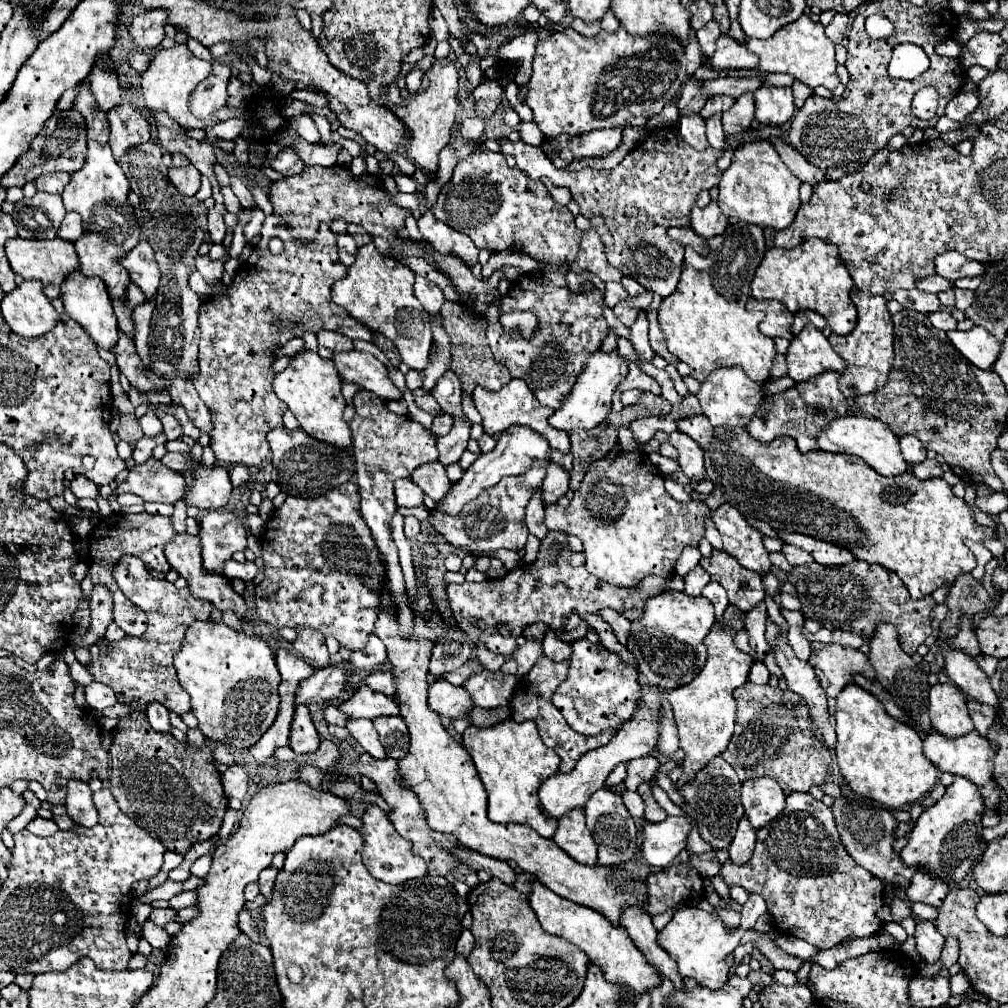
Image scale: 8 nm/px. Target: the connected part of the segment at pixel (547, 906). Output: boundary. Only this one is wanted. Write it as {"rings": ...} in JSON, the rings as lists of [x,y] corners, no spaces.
{"rings":[[[537,878],[531,880],[529,904],[535,910],[545,932],[559,936],[559,938],[575,944],[577,948],[581,948],[589,956],[589,960],[603,970],[603,974],[609,982],[629,986],[631,990],[635,990],[635,994],[643,994],[647,988],[653,988],[661,982],[659,976],[655,974],[653,966],[647,964],[643,954],[627,954],[627,944],[621,944],[621,940],[617,940],[617,926],[611,924],[601,912],[557,896],[547,886],[543,886]]]}

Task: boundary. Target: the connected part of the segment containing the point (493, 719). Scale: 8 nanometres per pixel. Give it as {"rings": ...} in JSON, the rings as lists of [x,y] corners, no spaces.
{"rings":[[[473,708],[471,710],[471,722],[475,724],[475,726],[493,726],[493,724],[497,724],[497,722],[501,722],[501,720],[507,720],[507,718],[511,718],[511,712],[509,712],[509,708],[491,708],[491,710],[487,710],[487,708]]]}

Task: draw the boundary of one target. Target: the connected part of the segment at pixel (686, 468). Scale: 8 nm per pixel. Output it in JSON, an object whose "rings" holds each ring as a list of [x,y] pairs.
{"rings":[[[673,432],[669,434],[669,442],[679,450],[679,466],[691,480],[701,480],[705,476],[705,466],[703,466],[703,450],[697,446],[693,438],[689,438],[683,432]]]}

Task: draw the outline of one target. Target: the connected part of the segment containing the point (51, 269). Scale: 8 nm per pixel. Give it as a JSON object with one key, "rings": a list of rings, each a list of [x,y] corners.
{"rings":[[[15,238],[5,244],[5,252],[9,258],[9,264],[15,274],[23,276],[25,280],[41,280],[43,290],[47,298],[59,298],[61,296],[61,284],[67,280],[69,274],[79,270],[79,258],[75,254],[75,246],[61,238],[53,239],[22,239]]]}

